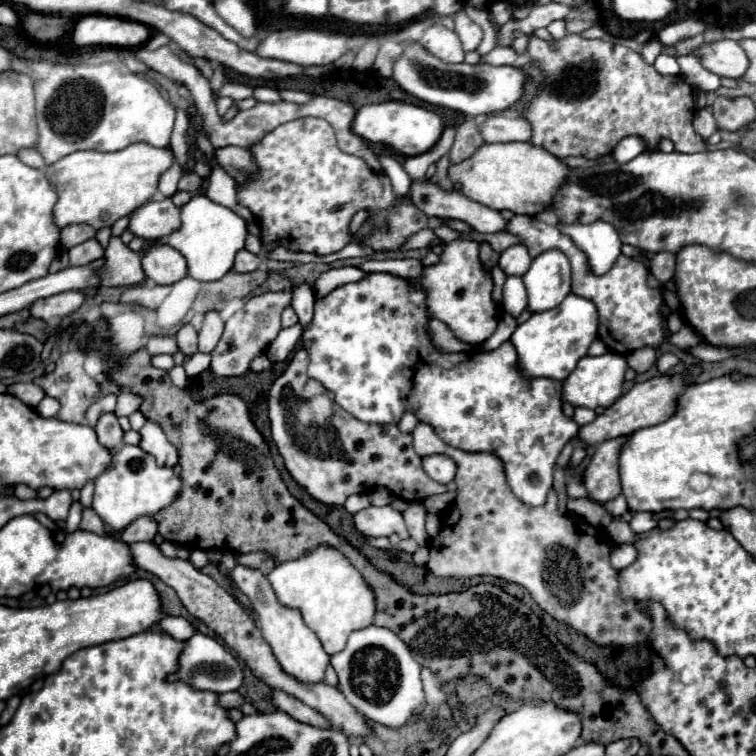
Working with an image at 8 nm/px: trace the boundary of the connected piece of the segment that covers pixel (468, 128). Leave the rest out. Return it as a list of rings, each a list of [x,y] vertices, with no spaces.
[[[474,119],[464,121],[458,131],[456,131],[456,139],[454,145],[450,149],[450,161],[464,161],[468,159],[484,141],[480,141],[480,133],[478,133],[478,123]]]

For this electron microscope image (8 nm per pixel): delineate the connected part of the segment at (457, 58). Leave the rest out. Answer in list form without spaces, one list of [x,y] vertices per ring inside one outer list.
[[[432,25],[424,31],[420,45],[424,45],[434,57],[440,57],[440,61],[448,63],[462,63],[464,61],[464,51],[460,45],[460,39],[456,37],[454,31],[442,27],[442,25]]]

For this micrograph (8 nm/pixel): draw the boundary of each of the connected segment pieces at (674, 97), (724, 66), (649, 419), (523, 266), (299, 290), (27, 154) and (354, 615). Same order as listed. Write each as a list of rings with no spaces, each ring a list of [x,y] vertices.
[[[568,33],[562,39],[540,39],[528,35],[526,57],[530,63],[544,71],[546,79],[538,85],[536,97],[526,105],[522,117],[532,125],[530,143],[550,151],[556,157],[580,155],[586,159],[596,159],[612,153],[616,143],[628,135],[640,135],[648,141],[648,149],[658,149],[662,139],[670,139],[680,153],[698,153],[706,149],[706,143],[694,133],[694,91],[680,75],[662,75],[652,65],[648,65],[640,53],[616,45],[604,39],[586,39],[580,33]]]
[[[724,39],[716,43],[704,43],[694,53],[700,55],[700,61],[708,71],[720,77],[740,79],[750,67],[746,51],[736,41]]]
[[[660,375],[644,383],[636,383],[626,395],[622,395],[614,405],[610,405],[602,415],[598,415],[592,423],[580,427],[578,439],[582,447],[594,447],[602,441],[624,437],[628,433],[634,433],[636,429],[648,427],[648,425],[658,425],[660,421],[666,421],[674,409],[676,409],[676,397],[678,393],[686,387],[686,379],[680,375]]]
[[[512,245],[508,247],[506,251],[502,251],[500,255],[500,269],[510,277],[522,277],[526,271],[528,271],[528,265],[530,265],[530,255],[528,255],[528,249],[524,249],[524,245]]]
[[[298,285],[294,287],[294,293],[292,293],[292,309],[296,311],[298,319],[300,319],[300,325],[302,329],[306,331],[310,327],[310,321],[314,317],[314,293],[308,285]]]
[[[22,149],[18,153],[18,157],[20,157],[22,163],[26,163],[26,165],[30,165],[34,169],[42,169],[44,167],[44,157],[36,149]]]
[[[320,545],[316,553],[306,553],[296,561],[286,561],[284,565],[274,567],[268,573],[268,581],[282,605],[302,613],[304,623],[316,633],[328,655],[340,653],[346,647],[350,633],[372,625],[372,589],[364,585],[362,575],[348,563],[346,557],[340,557],[336,549]]]

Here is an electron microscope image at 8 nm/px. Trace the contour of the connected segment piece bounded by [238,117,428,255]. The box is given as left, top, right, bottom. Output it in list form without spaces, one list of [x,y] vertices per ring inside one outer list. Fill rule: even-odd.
[[[304,117],[284,123],[256,143],[252,155],[260,165],[260,177],[246,187],[238,187],[238,203],[248,207],[256,217],[264,247],[282,245],[290,251],[318,255],[340,251],[354,239],[348,225],[360,209],[370,209],[370,217],[392,217],[392,225],[396,225],[388,237],[364,241],[364,245],[378,251],[396,249],[412,233],[426,227],[428,217],[416,205],[394,197],[384,173],[372,173],[364,159],[338,149],[334,131],[324,119]]]

